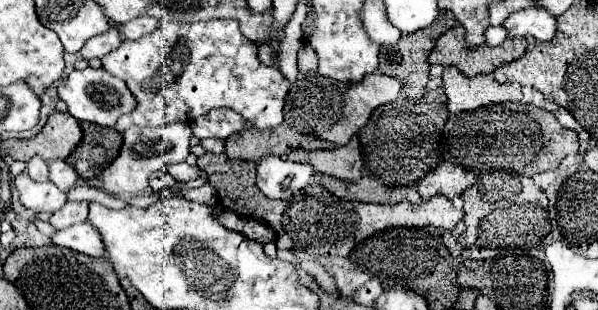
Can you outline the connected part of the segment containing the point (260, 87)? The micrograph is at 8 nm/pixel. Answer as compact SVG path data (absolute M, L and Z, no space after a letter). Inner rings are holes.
M213 20L195 24L167 22L139 40L123 40L123 44L103 56L101 62L103 68L109 74L121 78L129 86L133 98L137 98L137 110L121 116L117 120L117 126L113 126L117 132L125 132L129 126L157 128L173 122L189 124L193 122L193 118L203 116L217 106L237 110L259 130L275 128L283 122L283 100L289 90L289 82L277 68L261 66L261 62L257 62L257 46L241 34L235 20Z

